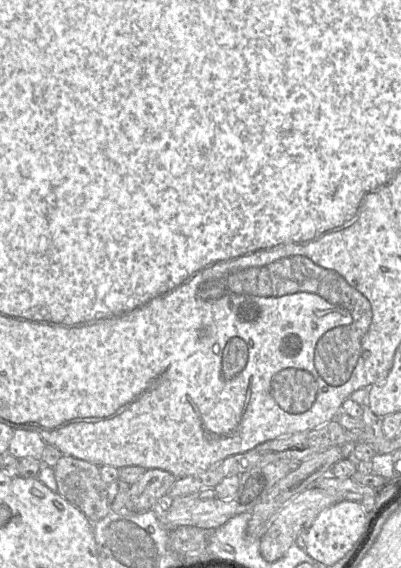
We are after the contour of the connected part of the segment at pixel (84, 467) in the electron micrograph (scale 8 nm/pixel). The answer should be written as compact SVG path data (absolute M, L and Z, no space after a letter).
M63 455L53 467L57 492L82 511L92 523L98 522L111 512L108 505L108 484L102 479L99 468L91 462L69 455Z

